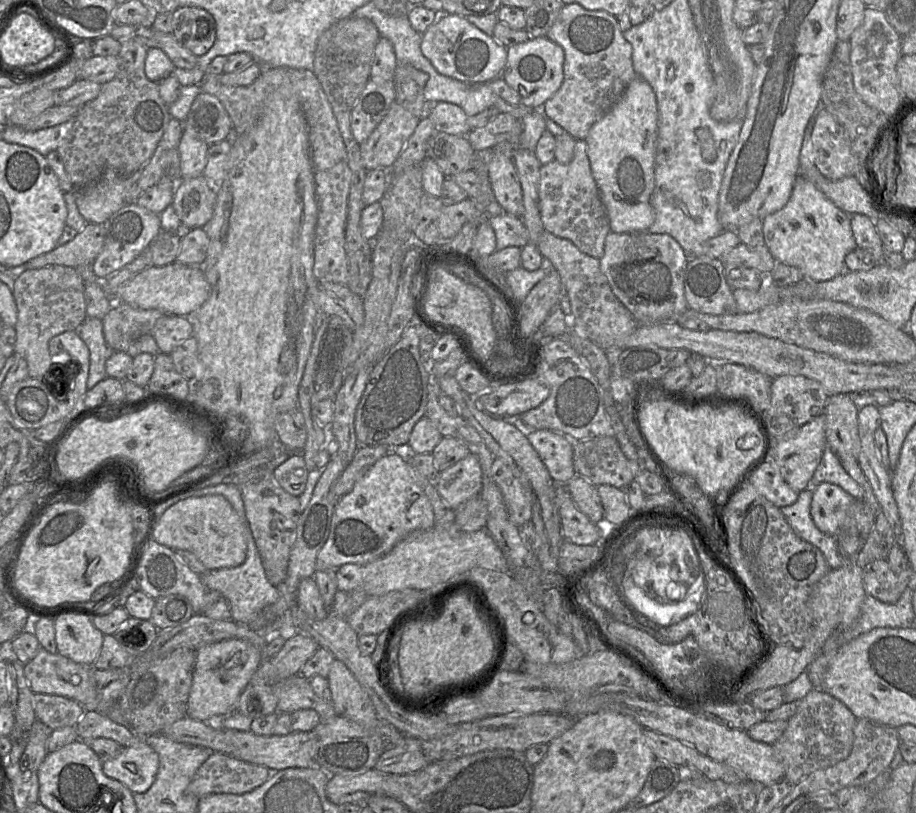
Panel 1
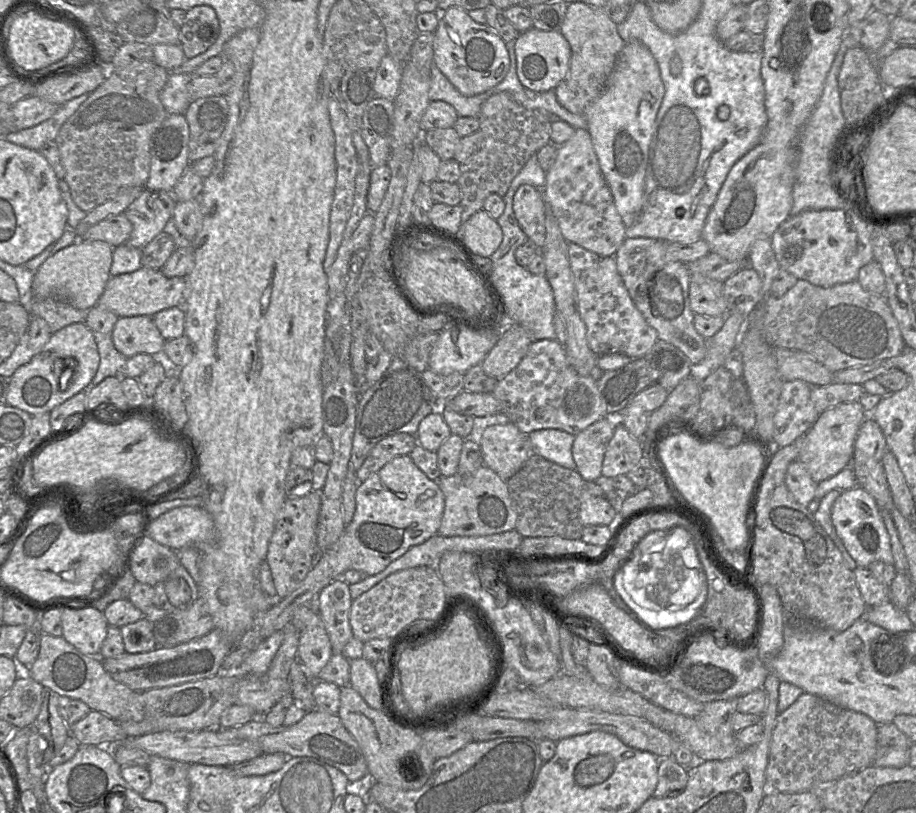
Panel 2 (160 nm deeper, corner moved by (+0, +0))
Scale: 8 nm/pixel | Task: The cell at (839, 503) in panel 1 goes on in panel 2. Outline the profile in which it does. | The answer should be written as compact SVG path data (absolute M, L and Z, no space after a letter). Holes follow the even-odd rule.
M857 485L841 493L833 504L831 519L838 536L857 567L866 568L876 561L893 564L890 538L881 509L874 497L861 486Z

